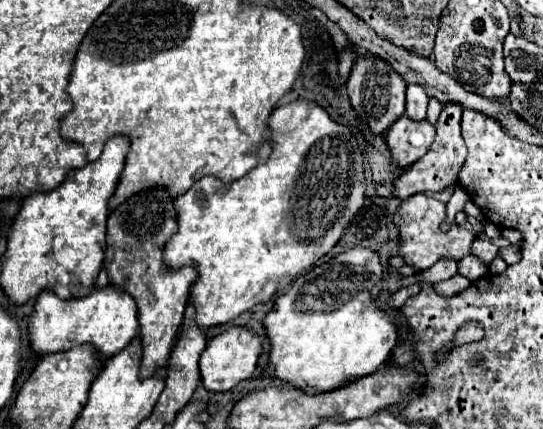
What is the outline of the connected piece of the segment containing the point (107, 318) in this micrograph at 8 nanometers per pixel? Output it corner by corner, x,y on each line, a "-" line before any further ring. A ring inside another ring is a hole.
114,286
94,288
86,298
80,300
60,300
54,292
42,292
34,304
34,312
28,320
28,336
34,354
46,356
54,352
64,352
74,346
92,344
98,360
106,362
112,354
118,354
136,338
138,334
138,314
136,304
128,294
120,294

